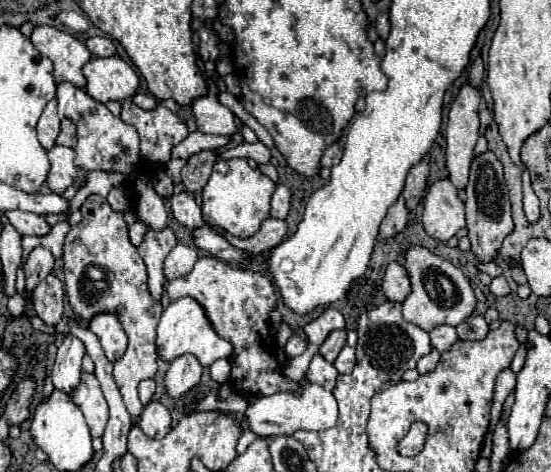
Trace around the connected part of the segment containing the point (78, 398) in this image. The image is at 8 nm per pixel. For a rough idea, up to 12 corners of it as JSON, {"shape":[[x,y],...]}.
{"shape":[[82,372],[72,400],[92,436],[102,436],[108,404],[94,374]]}

